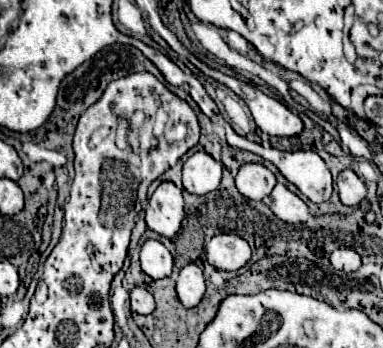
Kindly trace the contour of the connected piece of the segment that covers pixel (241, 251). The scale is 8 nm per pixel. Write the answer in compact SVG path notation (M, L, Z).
M232 233L216 235L206 245L206 259L212 267L222 271L238 271L250 261L250 245Z

